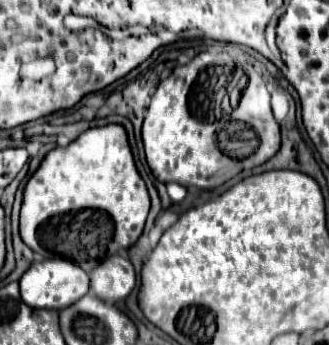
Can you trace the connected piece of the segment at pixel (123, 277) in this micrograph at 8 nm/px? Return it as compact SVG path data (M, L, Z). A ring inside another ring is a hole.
M113 254L113 258L107 258L101 262L101 266L93 268L89 278L93 294L109 304L125 300L127 294L135 288L133 264L119 254Z

